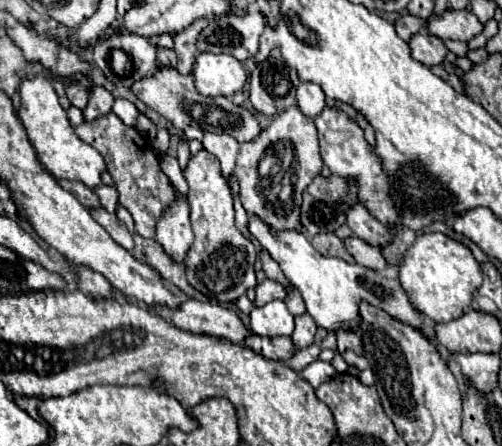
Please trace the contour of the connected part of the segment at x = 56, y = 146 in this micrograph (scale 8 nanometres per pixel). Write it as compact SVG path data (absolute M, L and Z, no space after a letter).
M42 74L34 80L22 80L20 82L20 120L26 128L26 134L40 158L40 162L46 166L46 170L56 180L76 180L86 184L88 188L102 186L102 172L106 170L104 158L98 150L94 150L90 144L82 142L74 128L68 122L66 110L58 102L58 94L50 82L50 74Z

